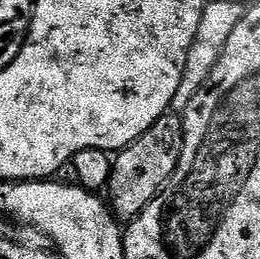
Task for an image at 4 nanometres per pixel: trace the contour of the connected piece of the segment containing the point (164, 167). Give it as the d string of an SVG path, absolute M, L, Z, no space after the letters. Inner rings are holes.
M166 113L159 117L159 121L155 121L155 125L151 125L151 129L147 129L147 133L139 133L139 137L135 137L135 141L131 141L131 145L127 145L122 151L118 151L112 156L113 168L107 188L107 203L118 220L137 219L143 213L143 209L147 209L147 205L151 205L155 196L160 195L161 190L171 181L175 169L179 169L179 157L183 157L184 144L184 118L177 113Z

